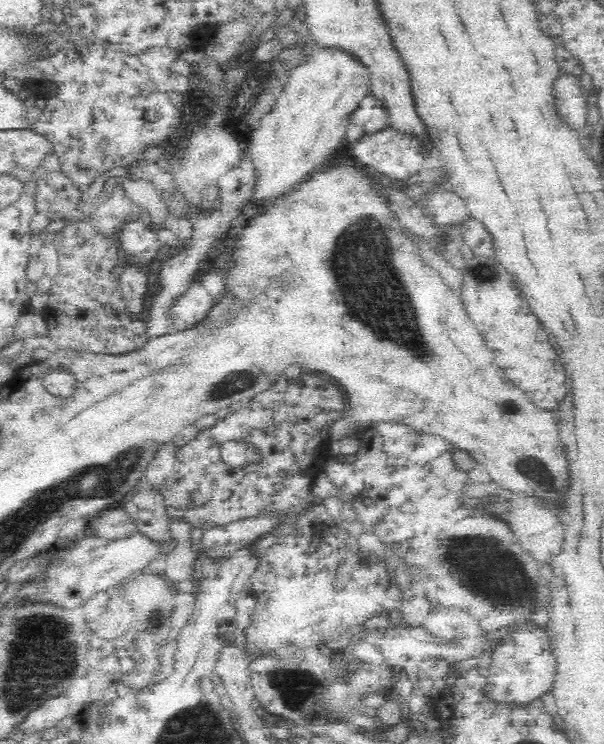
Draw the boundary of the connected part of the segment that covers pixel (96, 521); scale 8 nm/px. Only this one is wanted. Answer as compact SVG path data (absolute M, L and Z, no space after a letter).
M113 505L102 510L90 521L87 535L102 538L129 537L138 532L134 519L122 508Z

